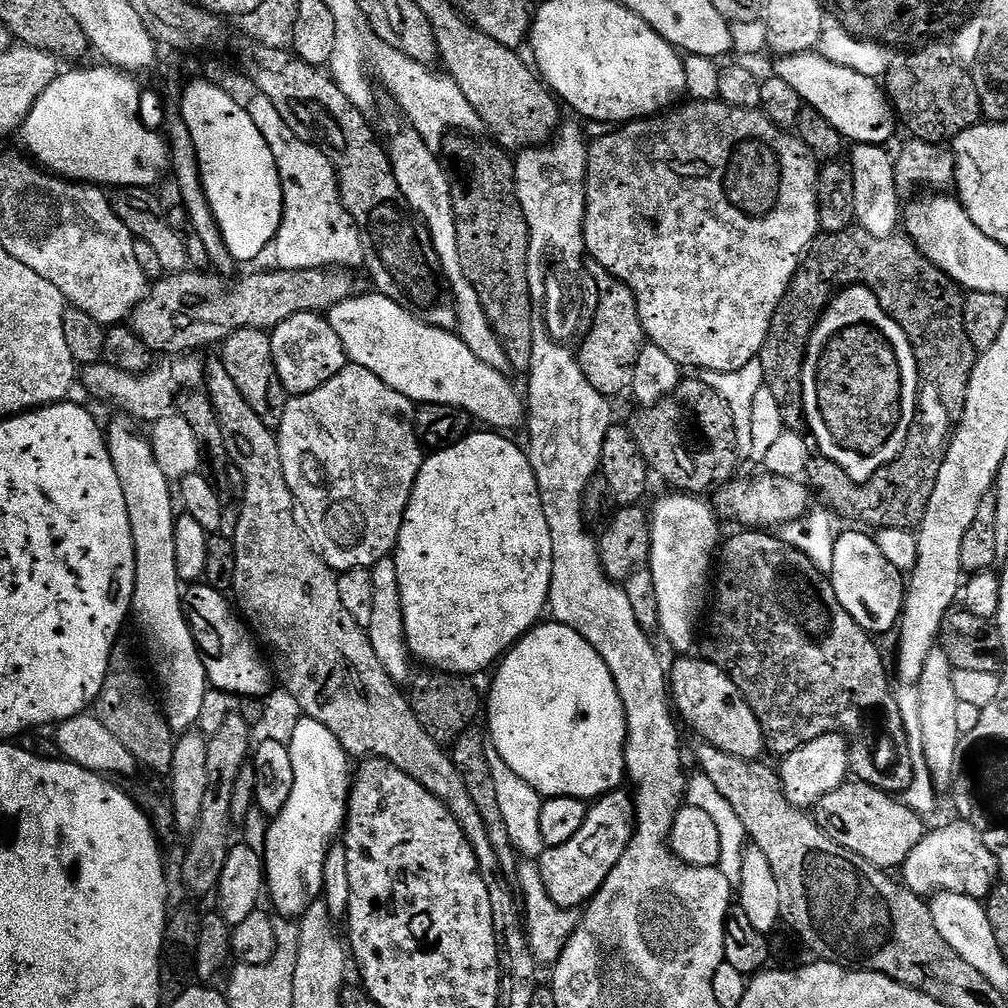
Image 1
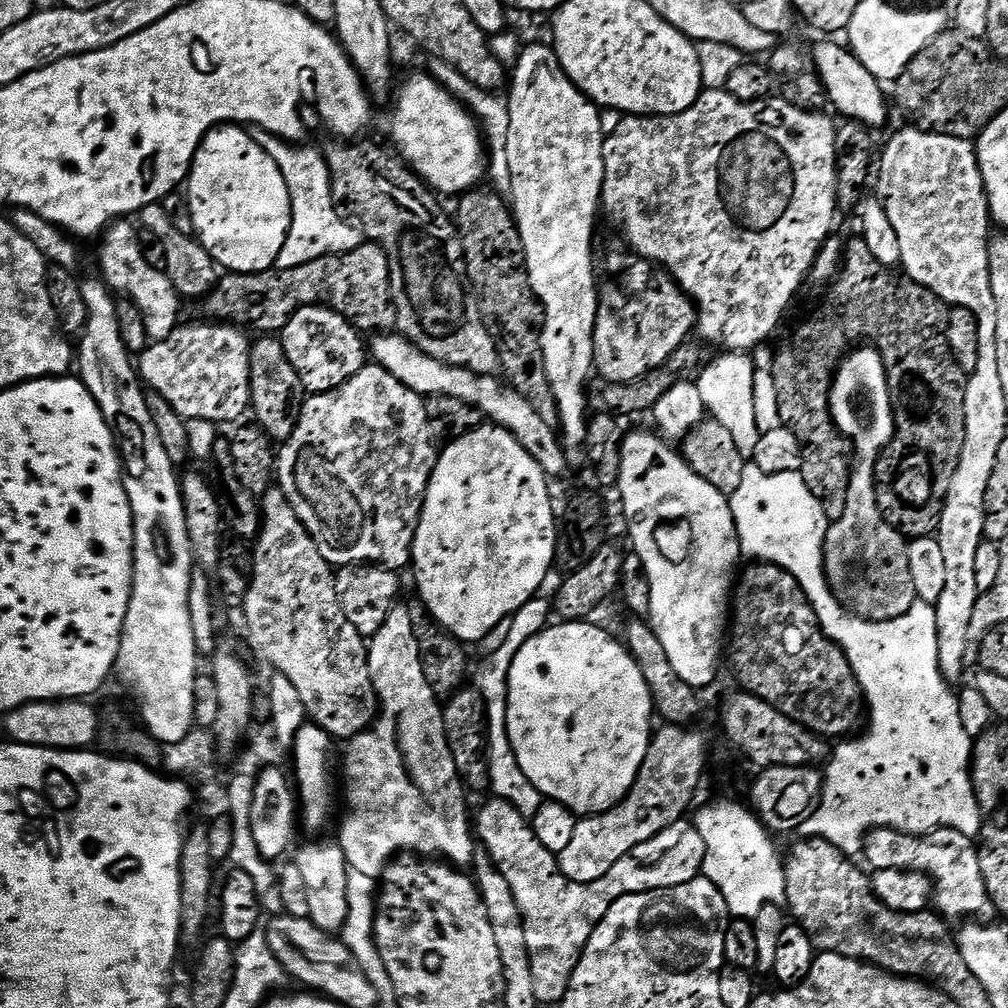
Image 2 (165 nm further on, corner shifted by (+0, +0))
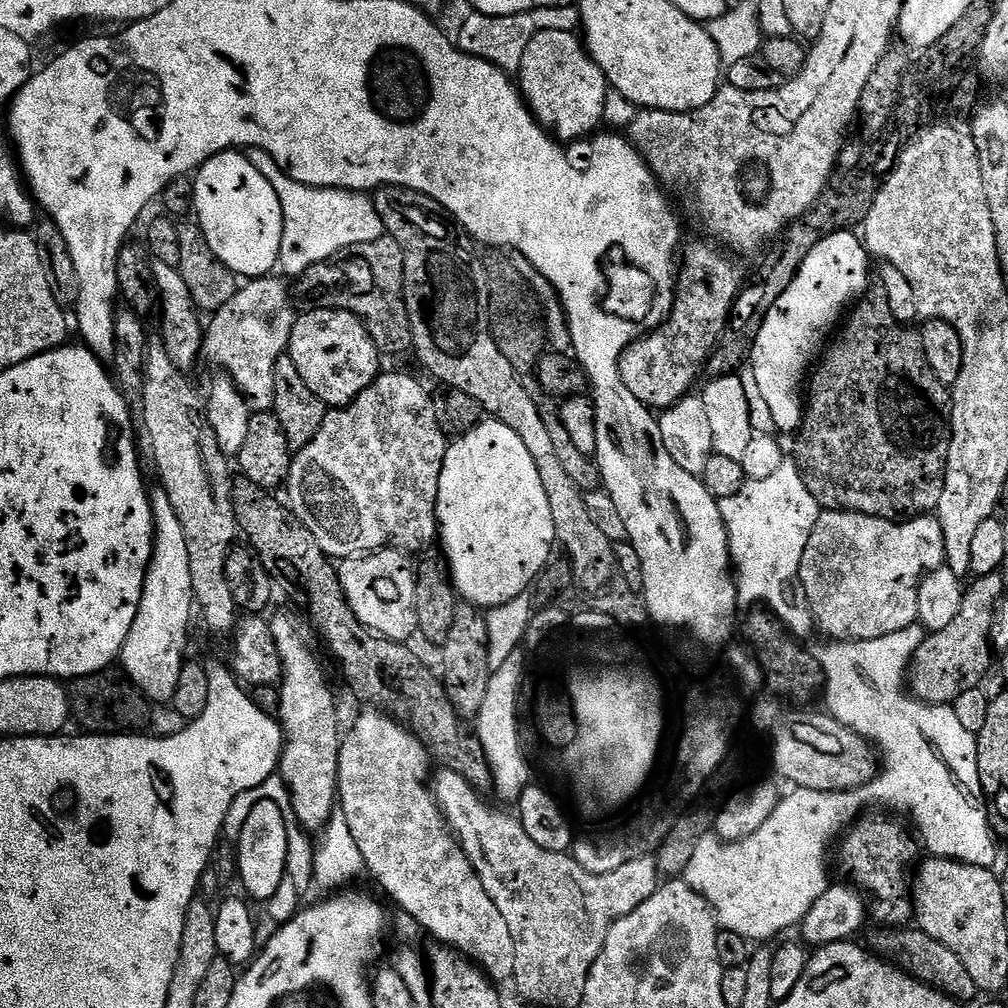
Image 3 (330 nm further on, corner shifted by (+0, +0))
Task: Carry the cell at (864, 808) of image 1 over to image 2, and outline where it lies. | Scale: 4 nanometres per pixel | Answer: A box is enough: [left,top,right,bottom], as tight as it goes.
[862,828,997,922]

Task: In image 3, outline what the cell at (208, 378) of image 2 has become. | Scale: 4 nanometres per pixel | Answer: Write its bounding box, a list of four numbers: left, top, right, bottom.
[203,278,298,412]

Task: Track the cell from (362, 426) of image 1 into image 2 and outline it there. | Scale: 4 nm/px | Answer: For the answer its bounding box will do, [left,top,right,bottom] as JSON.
[276,362,438,570]

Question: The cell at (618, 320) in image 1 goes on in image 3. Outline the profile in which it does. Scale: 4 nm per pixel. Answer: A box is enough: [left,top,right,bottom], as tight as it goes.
[620,240,746,410]

